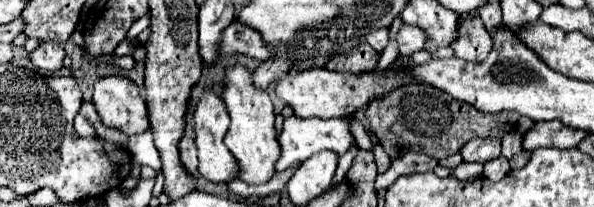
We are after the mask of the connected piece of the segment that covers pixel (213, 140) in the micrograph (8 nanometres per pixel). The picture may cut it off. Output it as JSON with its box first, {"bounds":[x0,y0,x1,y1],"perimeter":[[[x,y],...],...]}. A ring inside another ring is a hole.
{"bounds":[194,86,238,184],"perimeter":[[[206,86],[202,90],[200,100],[194,106],[194,128],[196,128],[196,148],[198,148],[198,170],[200,174],[216,184],[224,184],[230,182],[234,176],[234,172],[238,170],[238,164],[234,164],[234,158],[230,156],[230,150],[224,146],[224,134],[228,130],[230,118],[228,118],[228,110],[224,100],[214,92],[212,86]]]}

